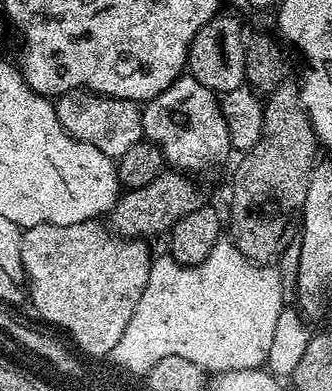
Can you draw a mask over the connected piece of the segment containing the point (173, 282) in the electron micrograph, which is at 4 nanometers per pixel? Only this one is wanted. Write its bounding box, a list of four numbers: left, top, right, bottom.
[113,240,284,372]

